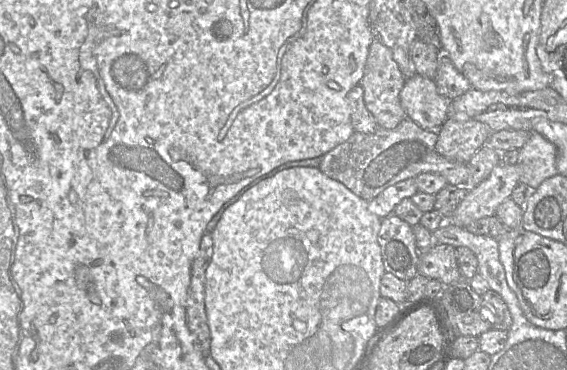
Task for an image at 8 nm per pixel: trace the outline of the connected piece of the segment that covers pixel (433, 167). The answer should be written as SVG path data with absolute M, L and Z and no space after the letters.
M405 118L394 129L378 128L374 133L354 132L351 137L321 156L318 168L344 184L358 197L370 201L387 187L422 173L443 176L448 184L470 187L468 163L451 161L436 152L439 130L427 131Z

